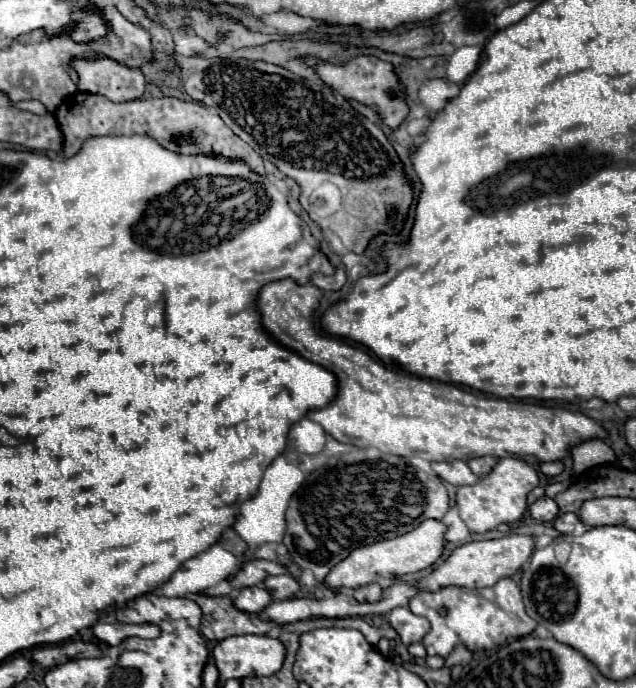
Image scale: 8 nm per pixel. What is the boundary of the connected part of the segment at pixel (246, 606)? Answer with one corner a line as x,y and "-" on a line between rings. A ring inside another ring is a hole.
264,586
240,588
238,596
234,598
234,606
248,614
260,614
270,602
272,602
272,596
268,596
268,590

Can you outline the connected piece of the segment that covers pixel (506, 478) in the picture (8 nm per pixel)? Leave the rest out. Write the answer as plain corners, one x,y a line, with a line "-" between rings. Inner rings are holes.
500,458
494,470
484,476
478,484
460,486
456,494
456,504
460,510
460,518
466,522
470,532
488,532
498,524
510,524
522,518
526,512
526,496
532,488
538,486
538,474
532,466
516,458

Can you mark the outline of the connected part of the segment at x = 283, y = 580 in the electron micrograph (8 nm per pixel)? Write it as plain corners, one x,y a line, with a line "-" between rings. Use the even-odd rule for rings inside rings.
282,574
277,576
268,576
264,580
264,586
270,590
270,594
276,600
288,600
298,592
298,582
290,576
290,574

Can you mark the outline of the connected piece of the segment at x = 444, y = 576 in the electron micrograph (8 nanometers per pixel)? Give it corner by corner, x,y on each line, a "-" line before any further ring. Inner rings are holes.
510,534
496,540
468,542
452,550
452,554
430,576
420,578
416,584
428,592
436,592
444,586
466,586
466,588
494,586
498,580
514,576
522,568
522,564
530,560
534,548
536,548
534,536
526,536
526,534

